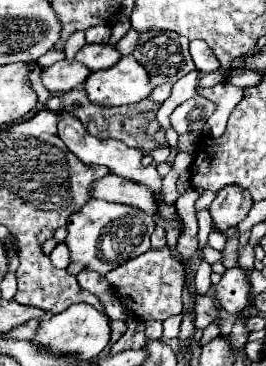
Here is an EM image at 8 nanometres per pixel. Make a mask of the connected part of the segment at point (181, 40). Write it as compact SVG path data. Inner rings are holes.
M129 30L117 44L115 48L121 54L133 54L135 60L147 70L149 74L149 82L153 88L163 86L163 84L175 84L179 78L183 78L185 74L197 70L191 52L189 52L189 40L185 36L179 36L175 32L157 32L157 30L149 30L149 32L135 32Z

